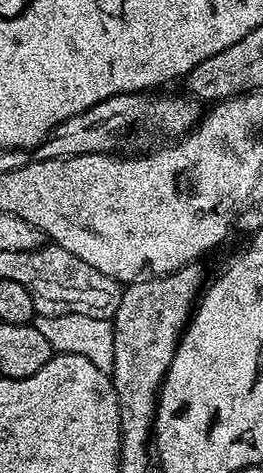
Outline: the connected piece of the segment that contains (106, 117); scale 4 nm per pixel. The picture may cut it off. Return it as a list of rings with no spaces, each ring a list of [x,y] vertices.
[[[164,93],[115,95],[88,111],[66,117],[44,142],[35,148],[36,159],[69,159],[75,155],[119,155],[131,157],[147,153],[188,134],[202,118],[202,107],[195,98]]]

